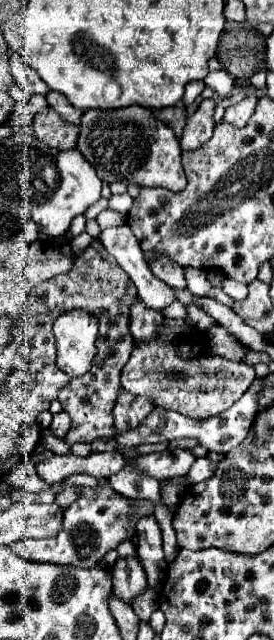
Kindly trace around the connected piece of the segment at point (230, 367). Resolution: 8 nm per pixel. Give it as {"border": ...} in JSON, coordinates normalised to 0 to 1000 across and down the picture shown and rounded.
{"border":[[[591,519],[547,538],[489,541],[482,556],[445,578],[445,609],[467,613],[467,616],[489,616],[489,619],[540,619],[569,634],[657,644],[657,647],[672,647],[701,656],[752,656],[752,653],[774,653],[774,650],[803,650],[869,622],[883,622],[883,616],[912,606],[927,591],[934,591],[934,581],[927,581],[920,572],[861,569],[861,566],[839,566],[810,556],[759,553],[759,556],[737,556],[737,559],[715,559],[715,563],[693,563],[693,566],[664,563],[628,547],[628,528],[606,528],[606,519]]]}

